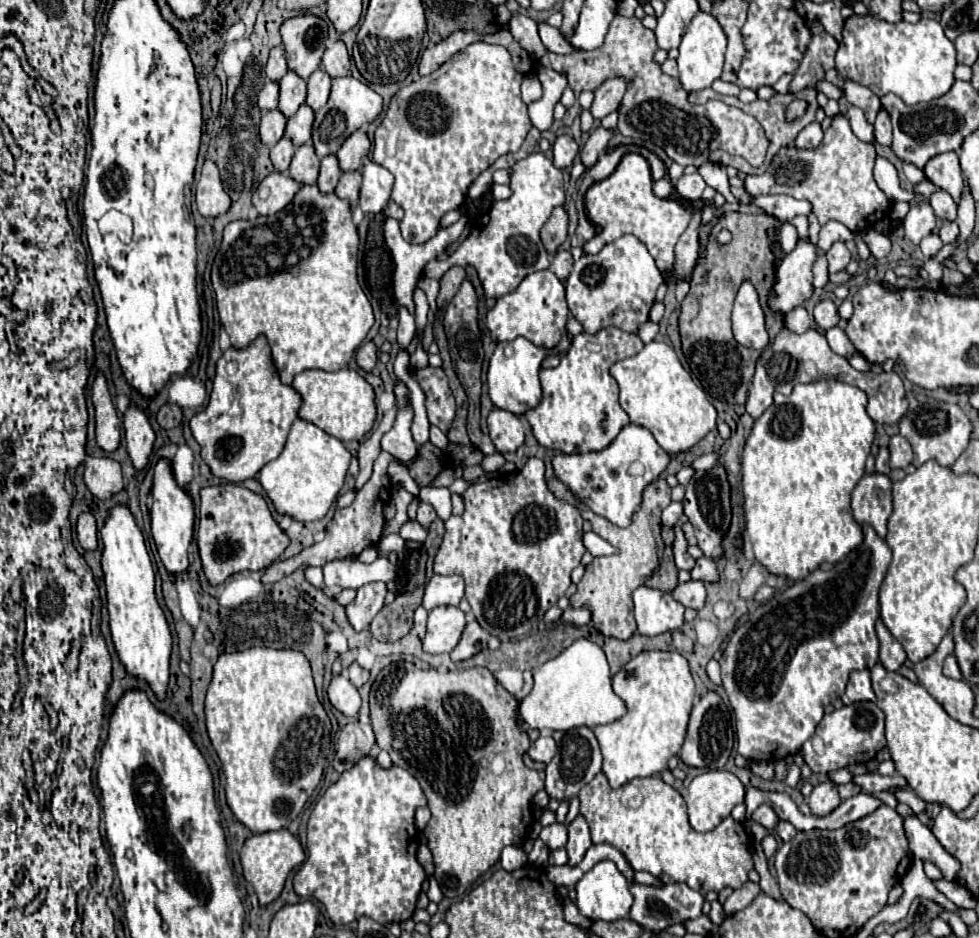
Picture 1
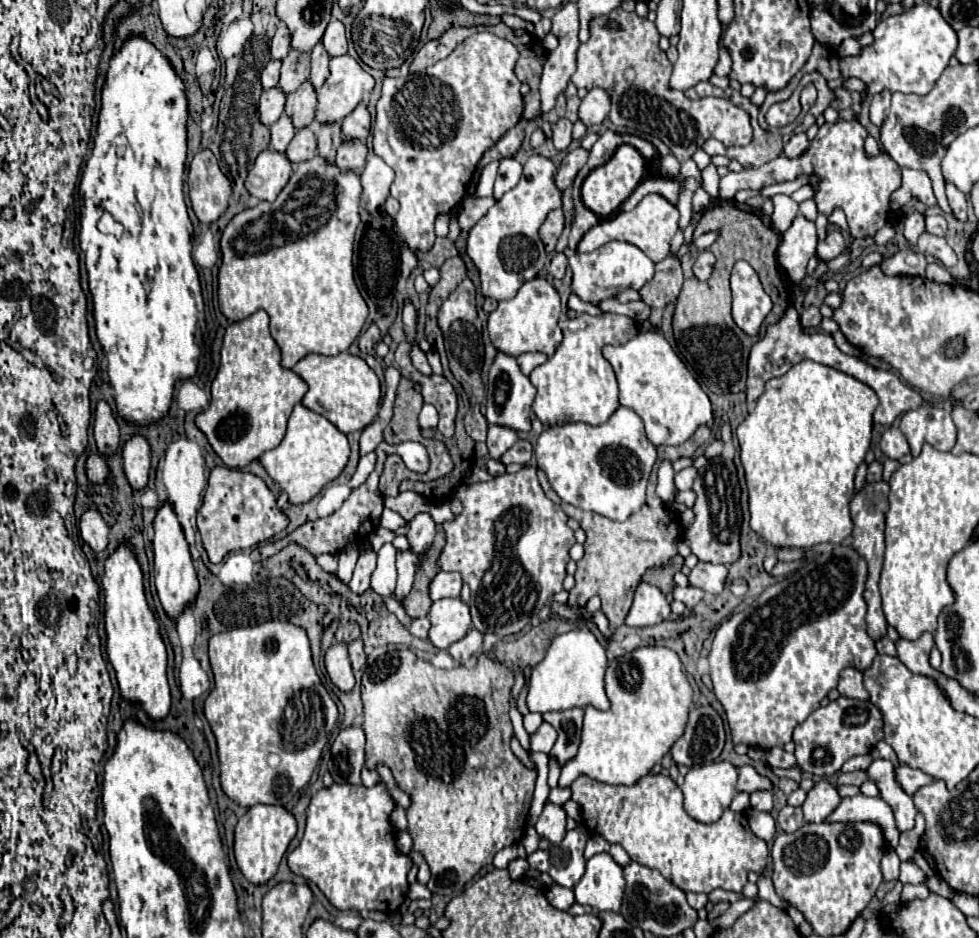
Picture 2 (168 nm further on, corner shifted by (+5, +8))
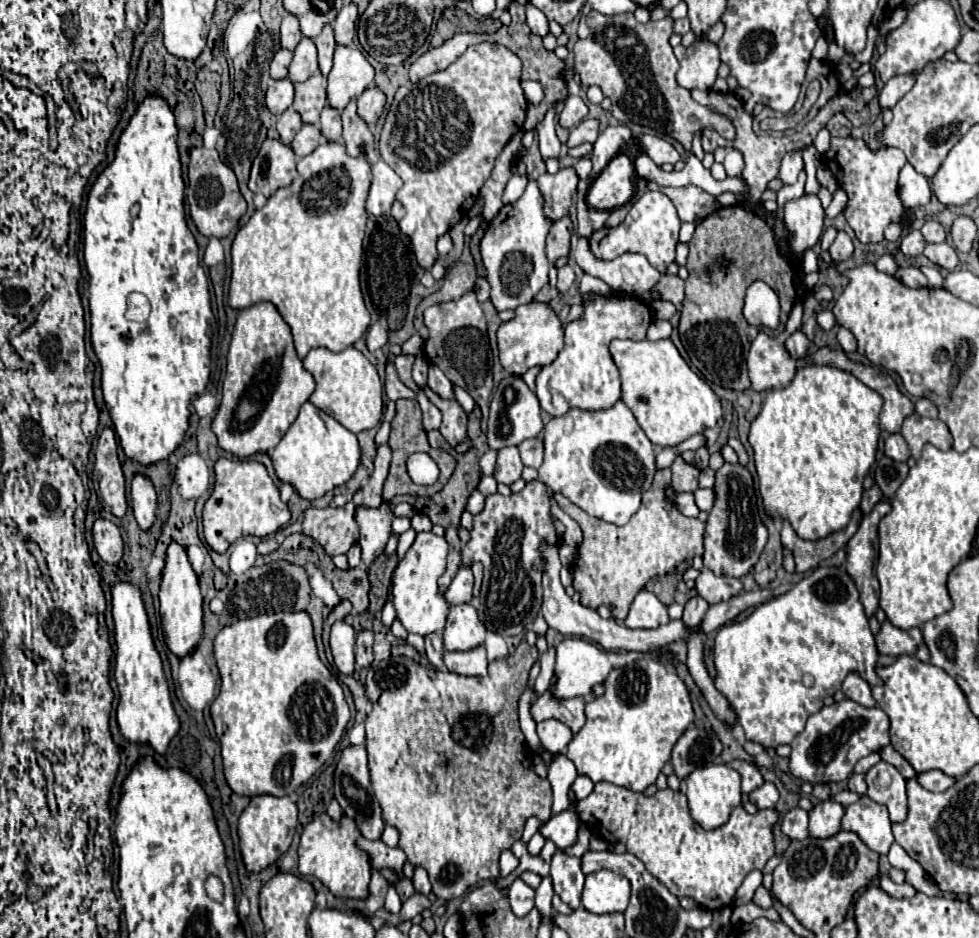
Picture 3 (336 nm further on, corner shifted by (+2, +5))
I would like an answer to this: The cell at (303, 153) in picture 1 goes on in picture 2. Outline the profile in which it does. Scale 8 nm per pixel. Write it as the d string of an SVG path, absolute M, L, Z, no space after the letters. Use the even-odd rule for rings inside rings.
M309 127L299 129L295 133L295 137L291 139L285 155L291 163L301 163L301 161L313 159L313 155L317 155L317 141L315 141L313 131Z

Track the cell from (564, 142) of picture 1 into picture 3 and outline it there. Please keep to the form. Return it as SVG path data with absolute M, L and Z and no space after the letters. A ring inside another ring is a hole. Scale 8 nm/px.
M568 96L564 102L564 110L560 114L562 128L574 128L588 116L588 106L580 96Z

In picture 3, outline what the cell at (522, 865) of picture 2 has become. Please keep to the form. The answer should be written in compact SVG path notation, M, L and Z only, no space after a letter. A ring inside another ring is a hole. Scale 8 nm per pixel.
M516 878L514 884L508 888L510 906L518 918L526 916L534 908L534 896L536 896L536 892L530 886L526 886L520 878Z

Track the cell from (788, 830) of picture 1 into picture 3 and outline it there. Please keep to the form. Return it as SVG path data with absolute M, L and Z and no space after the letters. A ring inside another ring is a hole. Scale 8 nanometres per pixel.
M792 808L782 816L782 832L792 840L804 840L808 836L808 812L802 808Z

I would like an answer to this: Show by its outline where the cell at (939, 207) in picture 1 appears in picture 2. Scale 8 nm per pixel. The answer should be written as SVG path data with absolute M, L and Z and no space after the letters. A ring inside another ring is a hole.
M903 169L903 185L891 195L891 207L901 209L911 199L919 199L927 207L935 207L937 199L933 195L933 183L929 175L921 169Z

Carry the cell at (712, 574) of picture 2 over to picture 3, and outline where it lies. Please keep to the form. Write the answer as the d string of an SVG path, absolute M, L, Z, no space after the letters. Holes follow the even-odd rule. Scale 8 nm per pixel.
M702 570L696 578L696 590L698 594L712 606L718 602L726 602L728 598L742 592L742 582L738 578L730 576L716 576L710 570Z

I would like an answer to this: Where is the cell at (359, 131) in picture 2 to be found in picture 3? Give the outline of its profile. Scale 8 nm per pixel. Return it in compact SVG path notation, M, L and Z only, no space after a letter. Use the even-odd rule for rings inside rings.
M368 86L368 90L364 90L364 94L358 96L358 114L370 124L376 122L380 118L380 112L384 110L386 104L386 94L376 86Z

